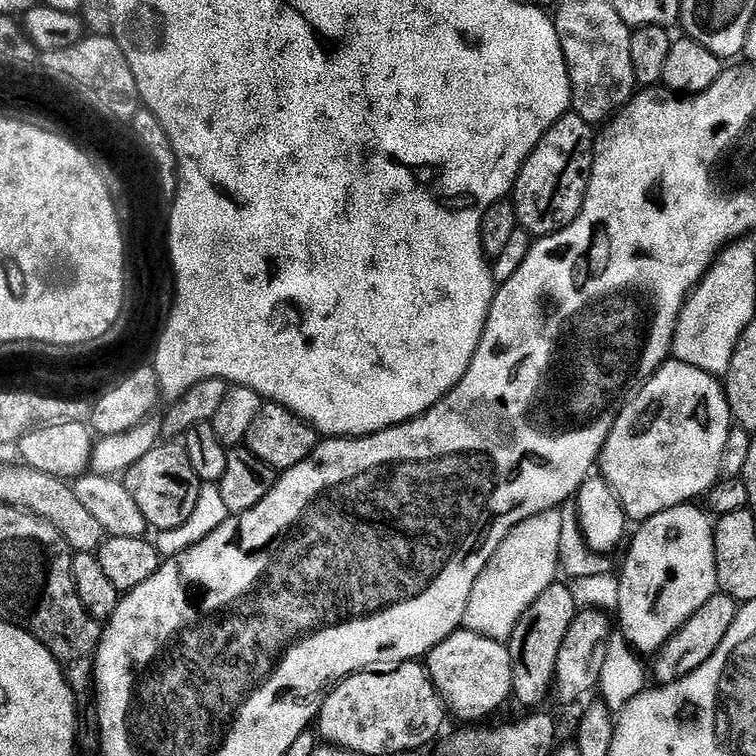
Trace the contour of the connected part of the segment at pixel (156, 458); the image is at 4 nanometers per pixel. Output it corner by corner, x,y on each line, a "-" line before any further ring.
179,443
168,444
165,448
151,448
145,456
138,458
138,462
134,462
134,466
130,466
128,471
123,473
122,482
126,490
130,490
130,498
134,498
134,503
138,510
142,510
146,522
157,533
174,530
190,518
198,503
202,485
190,464
186,448

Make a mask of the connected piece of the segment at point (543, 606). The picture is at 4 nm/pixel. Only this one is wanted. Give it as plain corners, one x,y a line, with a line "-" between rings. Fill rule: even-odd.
553,582
549,588
542,590
542,594
538,594
510,637
512,696
528,708
542,703
547,698
548,691
553,691
558,650
562,650
566,630
570,630
578,611
569,585
560,583

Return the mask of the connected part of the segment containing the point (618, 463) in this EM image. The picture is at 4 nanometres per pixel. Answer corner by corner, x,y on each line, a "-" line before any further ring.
675,358
669,359
653,376
647,377
643,382
644,389
629,402
628,408
624,408
615,417
612,425
612,432
608,436
608,441
604,443
604,448
600,451
600,458
598,461
599,471
605,480
611,485
613,491
616,492
617,498
620,500
624,512
629,521
643,522
651,518
654,514
664,512
668,508
676,508
679,504
686,504
695,501
695,496
703,497
705,494
712,491
712,488
721,479
722,469
724,467
724,451
726,450
726,442
730,430
734,427
732,419
732,411
728,405
728,393
725,385
720,384
715,375
701,368
695,368
689,364
684,364
682,361

